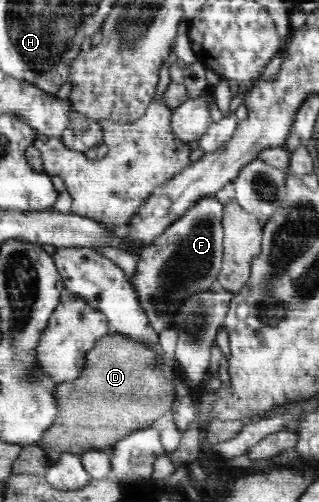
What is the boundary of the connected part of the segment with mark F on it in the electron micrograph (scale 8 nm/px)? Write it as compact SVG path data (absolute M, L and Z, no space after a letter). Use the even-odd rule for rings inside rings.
M215 194L202 196L192 208L186 210L174 224L154 240L152 248L142 250L136 261L136 272L129 278L156 333L173 321L185 298L202 289L213 289L221 271L223 259L224 228L222 226L223 204Z

